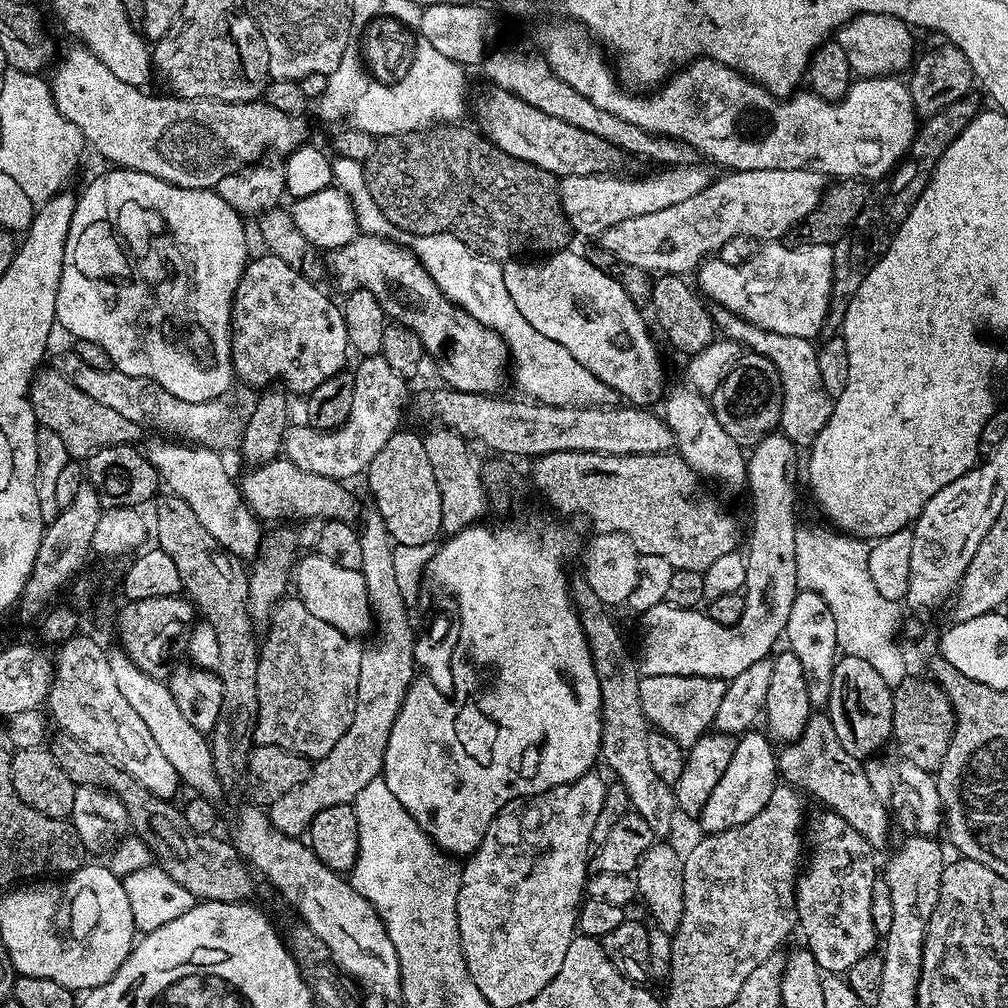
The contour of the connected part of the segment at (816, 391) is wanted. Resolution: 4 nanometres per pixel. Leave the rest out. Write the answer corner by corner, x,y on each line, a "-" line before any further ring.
720,310
714,317
717,329
727,339
736,340
749,353
765,356
770,358
770,362
774,362
774,370
778,370
782,382
782,414
779,429
796,447
811,447
812,442
829,421
835,404
826,386
822,386
822,373
818,371
817,345
806,338
794,338
760,328
732,312

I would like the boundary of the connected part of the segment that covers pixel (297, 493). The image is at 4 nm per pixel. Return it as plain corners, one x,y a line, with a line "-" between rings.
277,458
269,464
262,464
248,470
244,481
239,481
238,487
244,501
248,503
248,509
261,522
276,520
283,512
289,512
292,516
300,516
299,518
317,516
324,521
352,522
357,519
356,500
344,489
347,487
341,481
322,478
322,474
303,472
286,458

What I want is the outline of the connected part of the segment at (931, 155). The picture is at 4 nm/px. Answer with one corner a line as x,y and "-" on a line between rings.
969,94
958,102
950,102
946,110
927,117
917,127
912,150
896,165
894,171
883,182
877,183
868,193
868,207
858,214
852,223
852,228
846,236
835,244
832,249
834,258
834,274
832,275
832,298
828,303
828,316
824,319
824,332
836,334
843,329
848,304
858,294
858,286
866,282
866,274
879,262
884,251
888,249
896,232
906,222
917,198
928,184
928,179
934,174
936,164
946,154
946,150
966,130
976,113
981,111
982,104
975,100
975,95

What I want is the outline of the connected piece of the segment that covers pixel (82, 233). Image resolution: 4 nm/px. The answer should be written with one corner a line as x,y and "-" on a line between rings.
113,167
112,172
104,172
96,176
88,184
84,193
79,193
74,218
70,222
70,234
66,238
66,250
62,262
62,274
58,282
56,295
56,323
72,335
76,340
98,342
106,354
110,354
112,367
122,374
130,374
138,378
146,378
158,382
174,398
182,398
182,402
206,402
219,400
224,391
234,384
232,370
232,298
236,293
238,282
242,278
244,268
248,265
248,236
244,233
245,221
240,213
235,212
215,190
207,188
179,188
165,180
154,178
145,172
136,172
132,168

